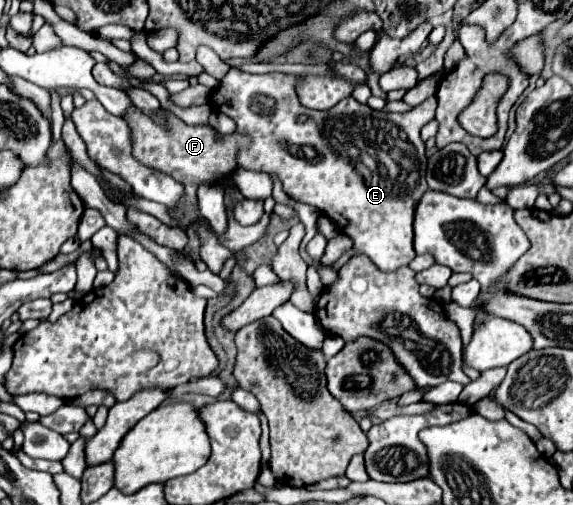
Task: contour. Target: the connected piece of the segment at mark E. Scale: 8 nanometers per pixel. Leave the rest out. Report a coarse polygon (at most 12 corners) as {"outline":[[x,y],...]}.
{"outline":[[232,67],[212,105],[250,133],[240,167],[330,217],[380,271],[416,253],[420,129],[296,77]]}

